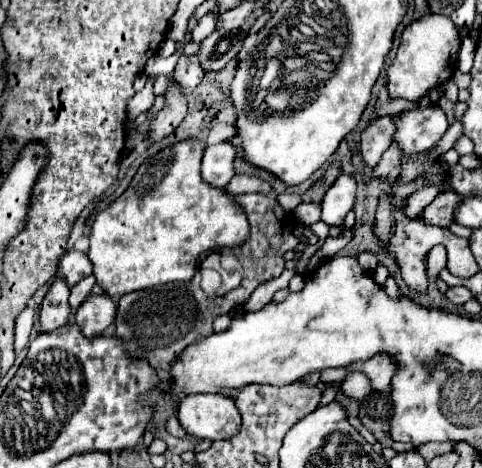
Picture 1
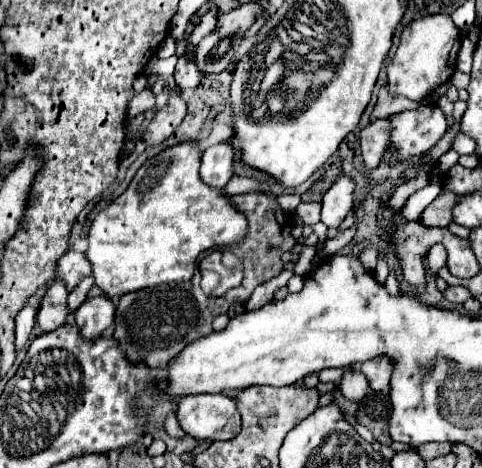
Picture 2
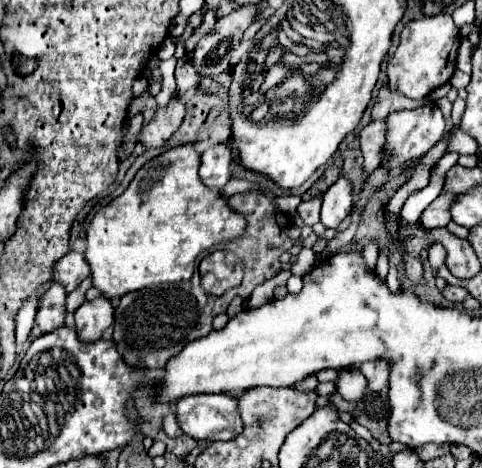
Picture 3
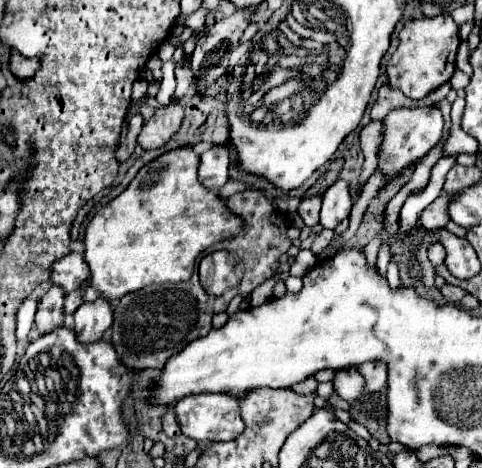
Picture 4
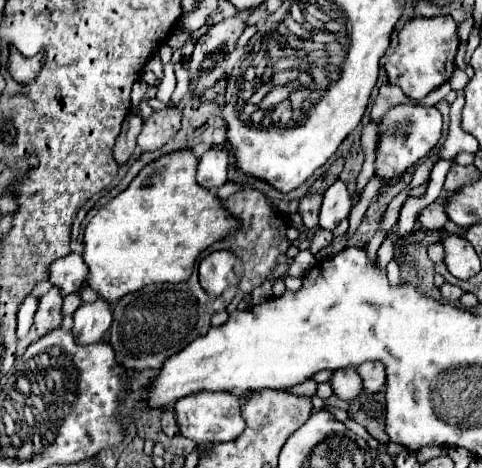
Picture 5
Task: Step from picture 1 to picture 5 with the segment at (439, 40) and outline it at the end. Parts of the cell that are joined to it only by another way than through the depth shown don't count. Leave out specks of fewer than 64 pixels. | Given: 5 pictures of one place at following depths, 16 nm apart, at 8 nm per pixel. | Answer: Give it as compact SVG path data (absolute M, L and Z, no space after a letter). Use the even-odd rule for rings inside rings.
M436 16L436 18L414 18L404 24L398 34L400 44L396 52L386 60L388 80L394 86L400 86L406 96L426 96L430 90L436 90L444 82L450 80L454 72L454 58L460 46L458 26L452 16Z

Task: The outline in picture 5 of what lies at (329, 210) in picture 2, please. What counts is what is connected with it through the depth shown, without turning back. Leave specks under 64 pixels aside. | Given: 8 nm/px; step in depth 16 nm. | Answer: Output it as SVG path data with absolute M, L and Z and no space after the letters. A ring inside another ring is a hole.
M336 180L326 192L324 192L324 202L320 210L320 226L334 230L340 220L348 218L352 210L352 196L348 192L348 186L344 180Z

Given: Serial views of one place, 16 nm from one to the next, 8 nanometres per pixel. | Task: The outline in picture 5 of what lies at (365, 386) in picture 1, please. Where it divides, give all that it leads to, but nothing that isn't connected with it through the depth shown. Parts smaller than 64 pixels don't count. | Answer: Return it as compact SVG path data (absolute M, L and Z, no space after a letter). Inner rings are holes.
M342 368L334 372L334 378L330 382L332 382L334 394L346 402L358 398L360 392L364 390L364 380L360 380L360 374L356 372L356 368Z

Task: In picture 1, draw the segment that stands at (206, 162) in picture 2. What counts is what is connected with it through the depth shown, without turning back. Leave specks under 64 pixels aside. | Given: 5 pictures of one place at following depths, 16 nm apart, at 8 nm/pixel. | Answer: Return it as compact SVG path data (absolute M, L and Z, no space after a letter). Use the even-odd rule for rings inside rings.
M220 142L220 144L208 146L202 158L202 178L216 188L226 186L236 174L234 172L236 154L238 154L238 148L232 142Z

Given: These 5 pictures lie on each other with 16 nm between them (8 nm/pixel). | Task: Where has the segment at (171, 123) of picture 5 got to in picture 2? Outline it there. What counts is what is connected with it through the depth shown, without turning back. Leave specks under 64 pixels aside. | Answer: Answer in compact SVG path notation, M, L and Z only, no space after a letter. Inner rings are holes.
M174 86L168 94L168 104L158 110L156 120L152 118L152 122L148 124L146 132L144 132L144 142L148 146L160 144L164 138L168 138L184 120L186 116L186 100L180 94L180 88Z

